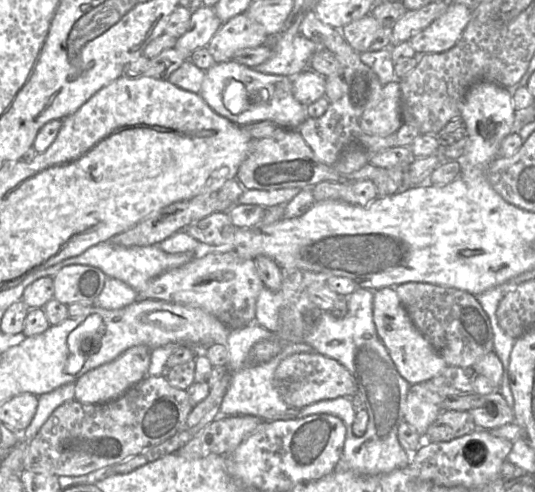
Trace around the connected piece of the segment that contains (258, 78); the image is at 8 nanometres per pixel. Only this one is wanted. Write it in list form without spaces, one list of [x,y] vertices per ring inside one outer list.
[[[229,60],[215,63],[206,70],[199,94],[211,109],[239,126],[271,120],[283,129],[297,129],[308,118],[308,114],[307,106],[293,96],[292,78],[262,73]]]

